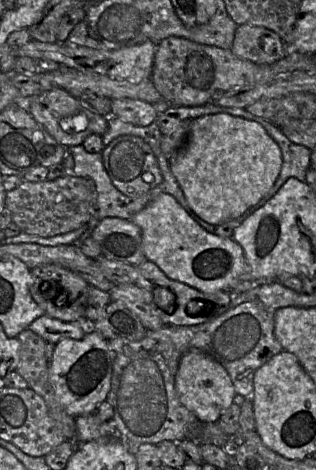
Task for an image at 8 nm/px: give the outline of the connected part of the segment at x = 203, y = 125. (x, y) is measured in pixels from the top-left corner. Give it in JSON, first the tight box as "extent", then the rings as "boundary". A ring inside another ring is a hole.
{"extent":[168,113,282,224],"boundary":[[[227,113],[192,120],[185,143],[168,159],[188,205],[209,224],[239,217],[257,204],[274,186],[282,166],[281,149],[263,126]]]}

